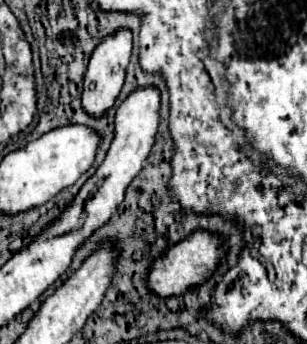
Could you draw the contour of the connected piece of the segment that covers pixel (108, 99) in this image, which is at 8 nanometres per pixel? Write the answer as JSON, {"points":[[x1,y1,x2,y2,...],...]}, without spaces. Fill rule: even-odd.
{"points":[[118,29,112,37,106,37,92,53,88,71,84,77,84,91,82,91,82,109,86,115,98,119,108,113,108,109,114,105,126,77,128,59,132,53,132,33,126,29]]}

